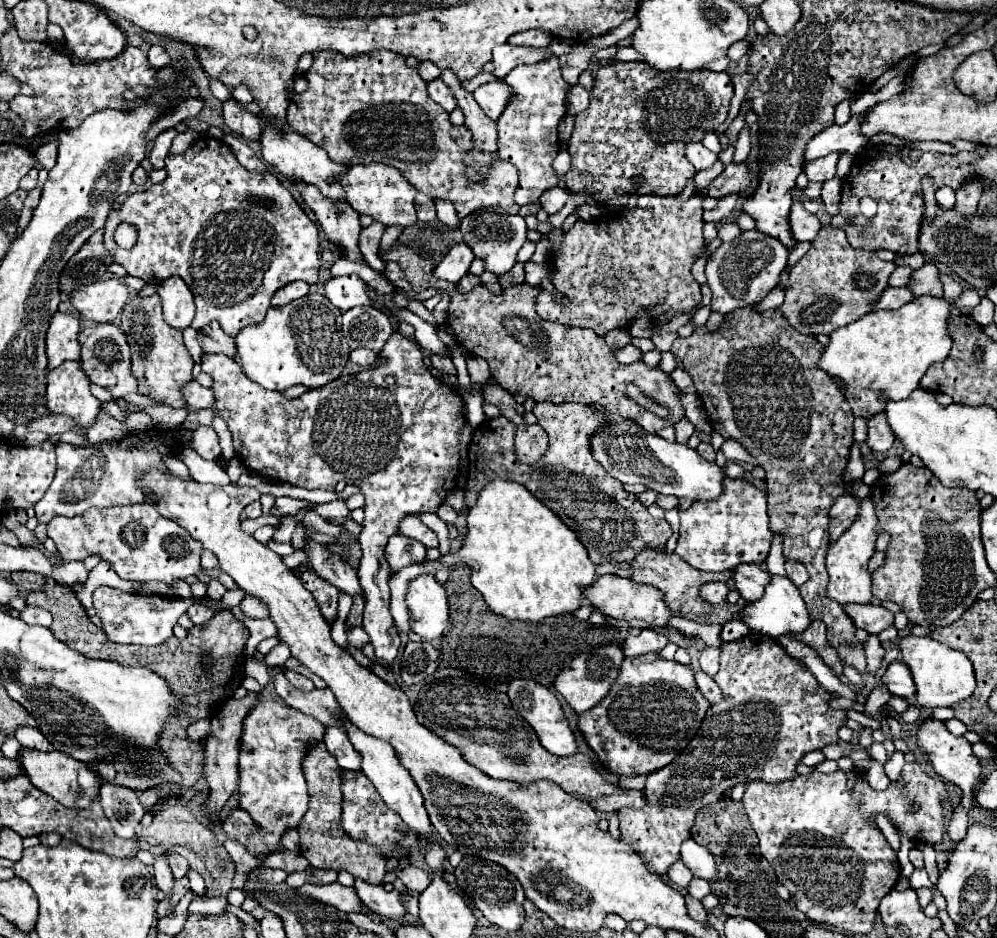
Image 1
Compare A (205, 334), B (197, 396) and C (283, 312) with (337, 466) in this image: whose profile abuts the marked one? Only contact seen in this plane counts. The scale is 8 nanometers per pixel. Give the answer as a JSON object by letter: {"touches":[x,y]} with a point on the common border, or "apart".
{"A":{"touches":[220,353]},"B":{"touches":[213,394]},"C":{"touches":[253,380]}}

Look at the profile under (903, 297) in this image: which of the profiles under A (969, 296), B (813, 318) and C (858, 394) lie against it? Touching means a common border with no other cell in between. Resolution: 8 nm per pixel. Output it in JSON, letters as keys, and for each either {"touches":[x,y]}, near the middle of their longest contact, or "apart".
{"A":"apart","B":{"touches":[879,297]},"C":{"touches":[896,308]}}

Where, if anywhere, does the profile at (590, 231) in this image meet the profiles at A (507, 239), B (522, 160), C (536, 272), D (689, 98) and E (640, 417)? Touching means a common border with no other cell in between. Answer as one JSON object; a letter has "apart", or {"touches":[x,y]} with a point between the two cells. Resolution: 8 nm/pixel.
{"A":"apart","B":"apart","C":{"touches":[552,270]},"D":{"touches":[656,195]},"E":{"touches":[562,322]}}

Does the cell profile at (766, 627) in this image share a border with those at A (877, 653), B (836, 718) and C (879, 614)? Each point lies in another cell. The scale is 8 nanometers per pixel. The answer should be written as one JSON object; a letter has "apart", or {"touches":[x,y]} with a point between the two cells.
{"A":"apart","B":{"touches":[765,634]},"C":"apart"}

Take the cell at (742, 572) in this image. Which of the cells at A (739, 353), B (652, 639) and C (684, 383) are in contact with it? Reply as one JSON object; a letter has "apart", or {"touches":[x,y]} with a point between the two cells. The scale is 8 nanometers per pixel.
{"A":"apart","B":"apart","C":"apart"}

